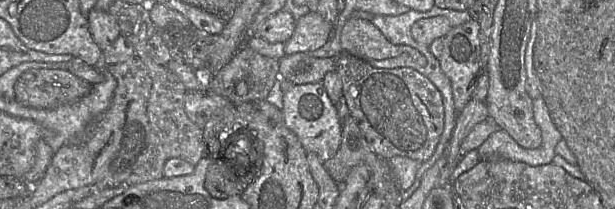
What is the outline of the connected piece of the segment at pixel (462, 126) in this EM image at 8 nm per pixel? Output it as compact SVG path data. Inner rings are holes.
M471 99L463 111L457 115L456 125L449 143L449 147L442 156L446 156L448 162L459 162L460 146L474 126L489 118L485 101Z

